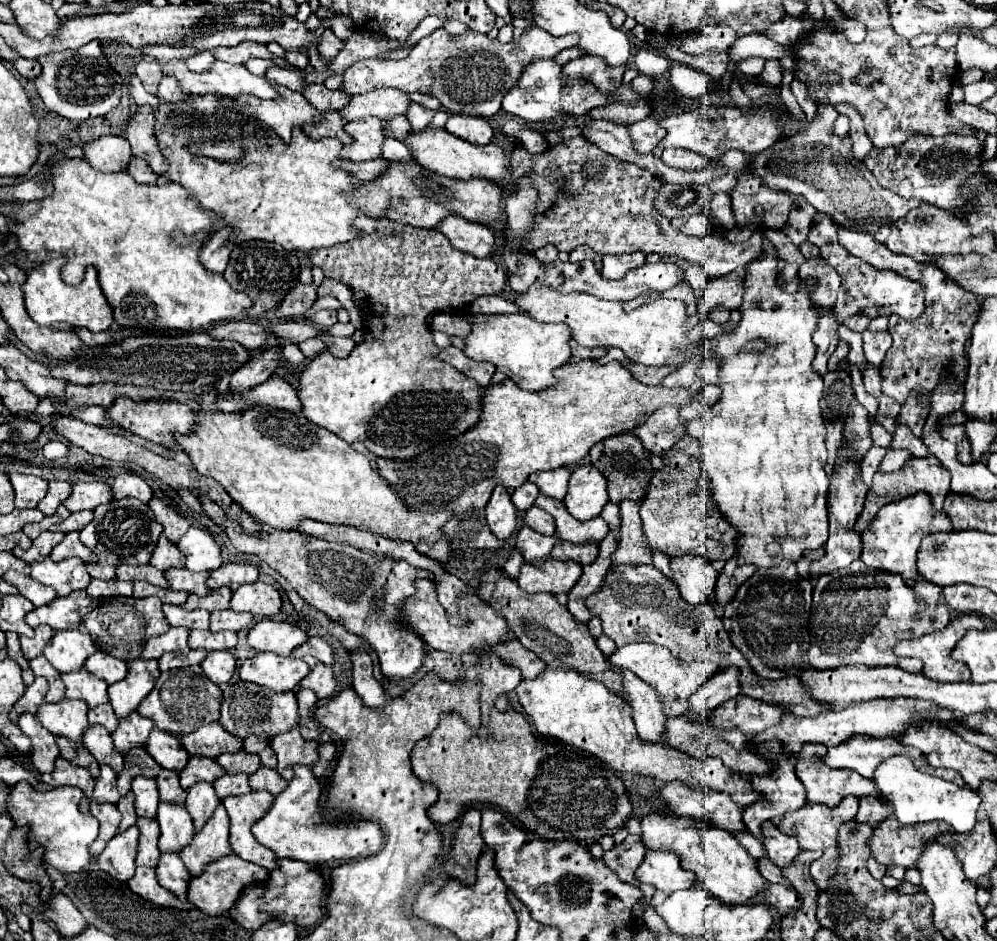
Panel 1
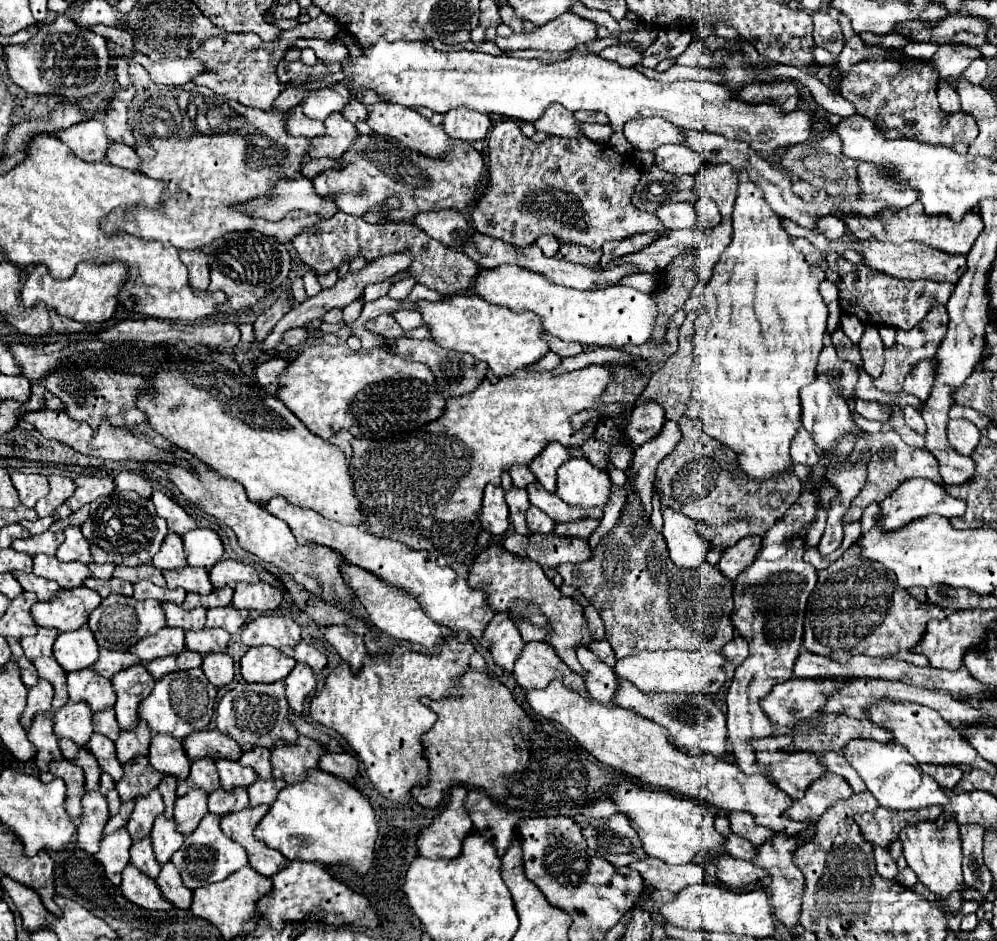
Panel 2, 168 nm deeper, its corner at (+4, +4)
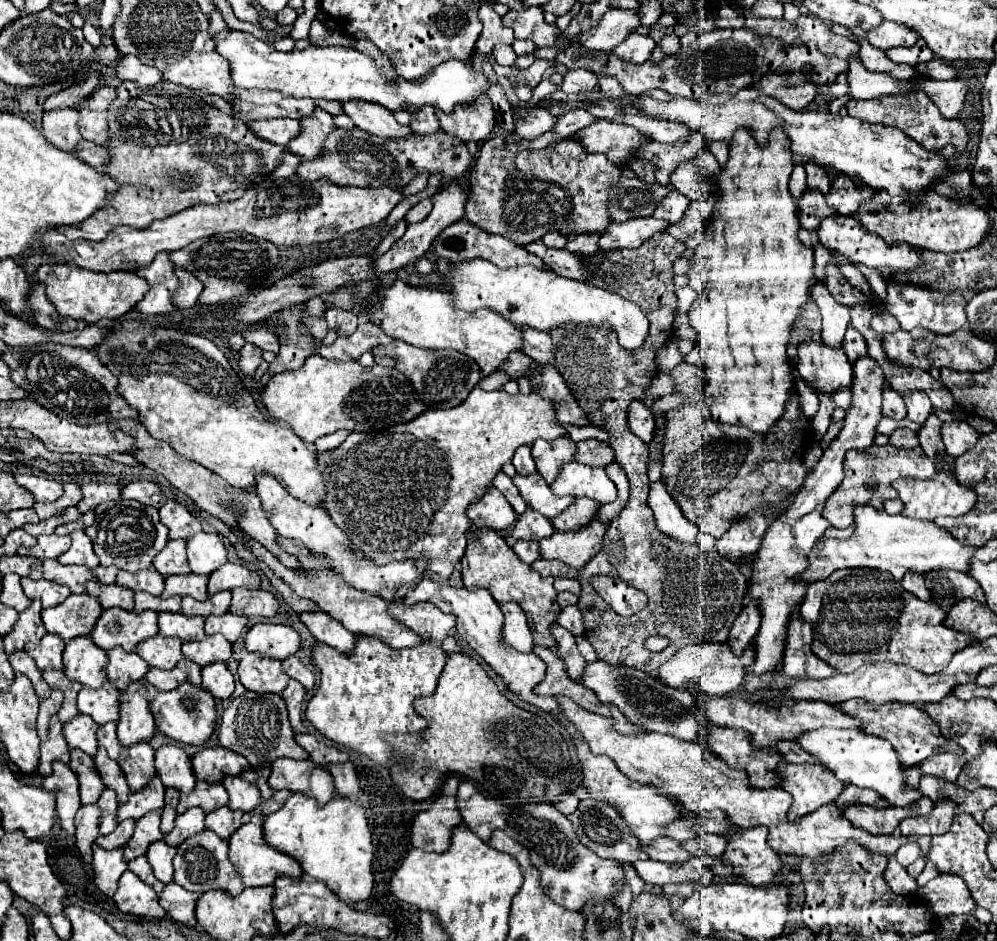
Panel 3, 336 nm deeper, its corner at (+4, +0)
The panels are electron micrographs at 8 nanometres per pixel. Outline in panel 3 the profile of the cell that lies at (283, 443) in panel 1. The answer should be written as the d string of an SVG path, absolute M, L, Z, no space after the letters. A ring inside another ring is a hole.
M122 322L114 324L112 334L98 346L98 358L118 376L118 392L124 400L138 410L138 420L146 426L152 438L168 442L182 456L206 466L222 476L230 486L254 490L256 478L266 472L274 476L292 496L310 504L324 506L326 482L318 470L316 452L282 420L266 418L256 406L250 390L242 384L240 376L230 366L224 352L208 338L180 332L174 328L160 328L148 322Z

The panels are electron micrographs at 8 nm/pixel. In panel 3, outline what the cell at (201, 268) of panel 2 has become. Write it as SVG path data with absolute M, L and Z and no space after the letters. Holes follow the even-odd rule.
M178 268L176 274L180 278L180 288L174 294L174 304L178 308L192 308L198 302L198 296L202 292L202 282L184 268Z

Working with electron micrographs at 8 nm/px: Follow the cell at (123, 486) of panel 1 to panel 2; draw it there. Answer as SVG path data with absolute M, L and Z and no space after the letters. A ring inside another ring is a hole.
M120 472L116 476L116 490L124 492L124 490L132 490L142 498L150 498L152 494L152 486L150 482L146 482L142 476L134 474L134 472Z

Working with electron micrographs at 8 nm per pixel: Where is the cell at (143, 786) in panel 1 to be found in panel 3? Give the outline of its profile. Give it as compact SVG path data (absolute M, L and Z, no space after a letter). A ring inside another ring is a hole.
M148 812L146 816L142 816L136 822L134 834L132 834L130 842L124 848L124 860L128 862L128 860L134 860L136 856L146 854L148 846L152 842L156 842L158 838L162 838L162 832L160 832L160 812Z

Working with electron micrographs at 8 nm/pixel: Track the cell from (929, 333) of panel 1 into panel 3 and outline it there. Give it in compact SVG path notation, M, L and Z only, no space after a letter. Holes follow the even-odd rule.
M804 192L802 198L800 198L800 208L802 208L802 226L808 228L808 230L818 230L818 224L826 218L826 210L828 206L824 204L824 198L822 194L818 192Z

